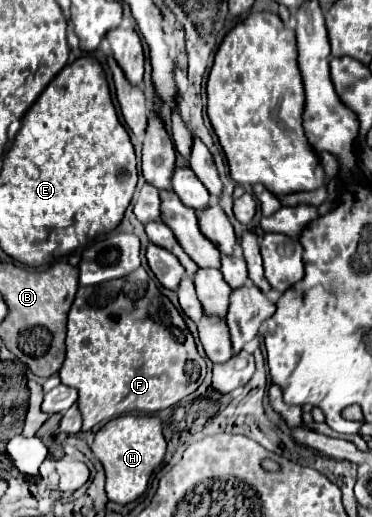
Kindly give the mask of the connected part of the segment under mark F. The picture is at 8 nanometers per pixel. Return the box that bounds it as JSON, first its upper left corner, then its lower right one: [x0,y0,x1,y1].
[59,267,205,431]

